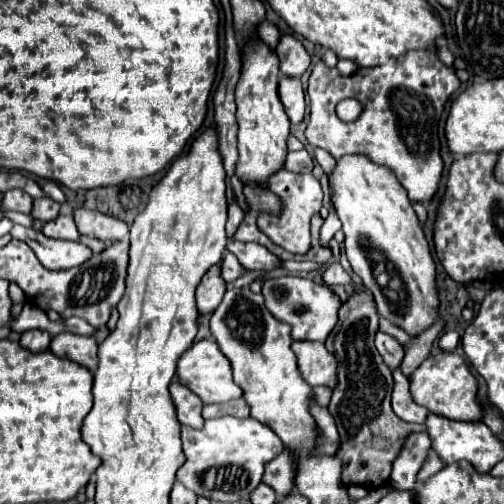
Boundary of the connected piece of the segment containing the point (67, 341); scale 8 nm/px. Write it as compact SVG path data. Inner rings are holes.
M60 333L52 339L50 343L50 351L56 357L62 359L70 359L76 361L84 367L88 367L90 371L94 371L98 367L98 343L94 337L82 337L82 335L72 335L72 333Z

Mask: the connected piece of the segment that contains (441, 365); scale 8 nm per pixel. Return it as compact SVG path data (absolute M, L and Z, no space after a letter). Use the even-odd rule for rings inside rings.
M440 353L428 357L410 377L410 391L418 405L430 413L452 419L452 421L482 421L484 409L478 403L478 381L470 373L464 359L456 353Z

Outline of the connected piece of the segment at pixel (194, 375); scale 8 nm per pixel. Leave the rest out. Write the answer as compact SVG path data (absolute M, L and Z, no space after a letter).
M202 339L196 341L190 349L186 349L178 361L178 371L176 371L180 383L194 391L204 405L208 403L224 403L236 397L242 397L242 389L232 381L232 367L228 365L228 357L220 353L220 347L212 339Z

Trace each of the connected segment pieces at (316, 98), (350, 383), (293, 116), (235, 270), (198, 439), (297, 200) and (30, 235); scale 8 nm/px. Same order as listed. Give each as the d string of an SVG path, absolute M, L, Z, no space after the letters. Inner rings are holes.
M410 51L402 59L388 59L384 65L374 69L358 69L356 73L342 77L338 69L328 69L322 61L314 67L308 83L310 97L310 123L306 127L308 143L322 147L332 153L332 157L344 157L346 153L364 153L364 157L376 161L376 165L384 165L396 173L396 179L408 191L410 201L414 203L430 203L438 191L444 161L440 157L440 139L438 139L438 123L442 111L450 99L450 95L460 87L460 81L454 69L446 67L436 53L432 51ZM342 99L356 99L362 103L362 113L356 121L344 123L336 117L334 107Z
M354 291L352 297L348 299L348 303L344 303L340 307L338 323L336 323L334 333L332 333L332 343L328 341L328 347L330 345L334 347L334 357L338 359L338 387L332 393L328 411L336 419L336 425L338 425L338 431L340 431L342 447L338 451L338 457L344 463L342 477L344 477L346 485L356 483L356 485L364 485L364 487L370 487L370 489L378 489L378 487L382 487L382 485L386 485L390 481L392 463L400 455L400 451L402 451L402 447L406 443L406 437L412 431L422 431L424 429L420 425L400 421L394 415L392 407L390 407L390 395L392 395L394 381L392 381L392 371L384 365L378 349L374 347L376 329L378 329L378 313L376 313L372 295L368 291L366 293L356 293Z
M282 77L280 85L278 85L278 95L280 95L280 101L282 101L292 125L300 125L306 115L306 103L304 103L300 79Z
M228 251L228 253L224 255L224 265L222 265L222 277L224 277L224 281L226 281L226 283L232 283L232 281L240 279L240 277L246 275L246 273L248 273L248 269L244 269L244 267L240 265L240 261L236 261L236 257L232 257L232 253Z
M218 417L208 419L202 429L182 427L182 443L186 463L176 475L178 481L196 495L204 495L222 503L238 501L240 497L250 495L262 483L266 463L284 451L280 437L252 417Z
M280 171L274 177L270 177L268 189L276 193L282 203L284 211L280 215L260 215L258 217L258 227L282 249L290 253L304 255L312 247L312 237L310 237L310 219L314 213L322 209L322 187L320 181L312 173L292 173L292 171Z
M14 225L10 235L28 243L46 269L72 269L88 261L88 257L92 257L92 249L86 247L84 243L48 239L46 235L30 227Z

